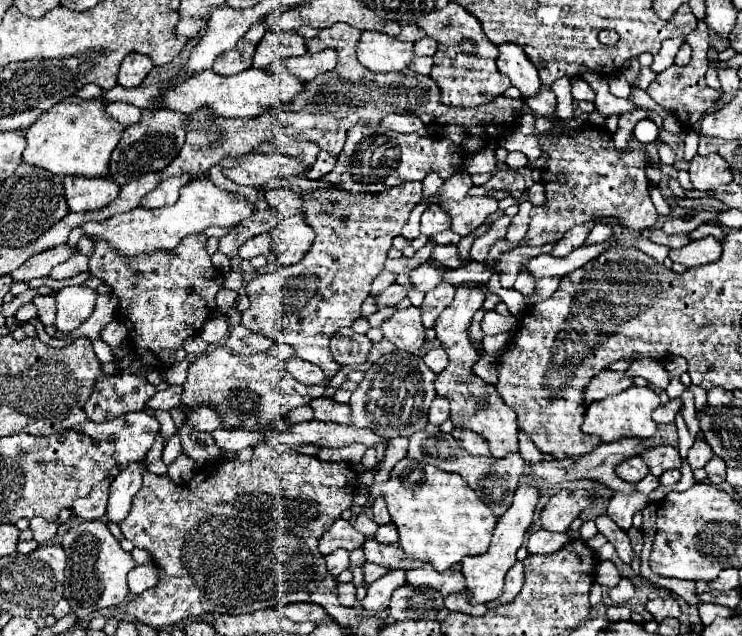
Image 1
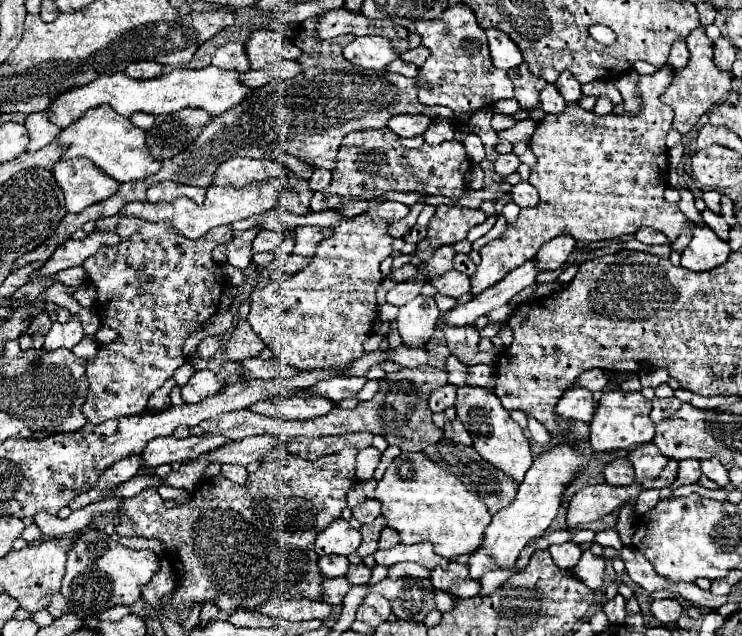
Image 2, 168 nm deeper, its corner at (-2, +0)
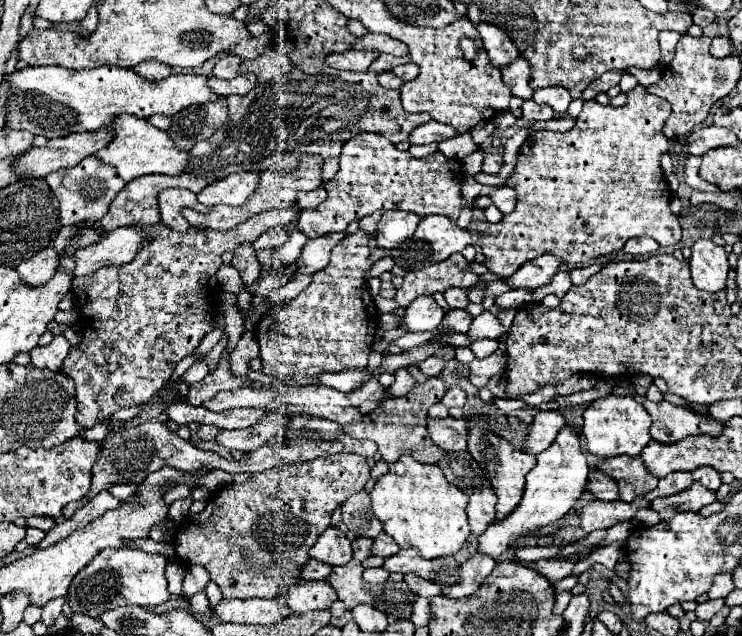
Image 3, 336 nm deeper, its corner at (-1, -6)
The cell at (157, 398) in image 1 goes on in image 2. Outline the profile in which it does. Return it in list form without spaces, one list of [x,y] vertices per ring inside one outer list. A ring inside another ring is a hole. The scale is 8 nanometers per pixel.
[[[198,370],[182,388],[182,398],[188,404],[196,404],[208,396],[220,394],[222,390],[224,390],[224,384],[218,380],[218,376],[212,370]]]

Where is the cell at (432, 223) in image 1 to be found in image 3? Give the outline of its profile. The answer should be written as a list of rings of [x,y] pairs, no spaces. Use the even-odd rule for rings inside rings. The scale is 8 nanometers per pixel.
[[[403,210],[385,212],[377,226],[377,246],[397,248],[403,240],[409,240],[415,234],[421,216]]]

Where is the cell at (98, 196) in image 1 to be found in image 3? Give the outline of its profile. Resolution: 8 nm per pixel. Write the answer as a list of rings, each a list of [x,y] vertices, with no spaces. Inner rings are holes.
[[[87,156],[81,160],[75,168],[61,168],[51,174],[47,174],[47,184],[51,186],[53,194],[59,200],[59,210],[61,210],[61,224],[65,226],[77,226],[83,220],[99,220],[107,214],[109,204],[117,196],[117,192],[125,186],[123,180],[119,180],[117,172],[99,162],[95,156]]]

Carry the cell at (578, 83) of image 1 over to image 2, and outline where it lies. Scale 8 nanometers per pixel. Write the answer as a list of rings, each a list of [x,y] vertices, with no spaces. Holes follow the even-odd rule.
[[[564,70],[560,74],[560,78],[554,82],[554,86],[558,88],[558,92],[562,94],[562,98],[566,100],[566,104],[574,104],[580,100],[582,92],[580,92],[580,84],[576,82],[576,78],[572,78],[572,74],[568,74],[568,70]]]

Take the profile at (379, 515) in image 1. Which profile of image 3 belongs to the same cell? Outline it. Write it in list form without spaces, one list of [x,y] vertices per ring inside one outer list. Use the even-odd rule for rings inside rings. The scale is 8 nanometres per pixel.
[[[355,538],[353,540],[353,558],[357,562],[367,560],[371,556],[371,544],[373,544],[371,538]]]

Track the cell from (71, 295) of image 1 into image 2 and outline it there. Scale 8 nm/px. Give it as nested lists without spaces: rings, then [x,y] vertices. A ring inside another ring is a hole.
[[[72,316],[70,322],[66,324],[60,324],[60,322],[54,322],[50,332],[46,334],[44,338],[44,350],[52,352],[52,350],[58,350],[58,348],[74,348],[80,340],[84,338],[84,332],[82,332],[82,324],[78,320],[78,316]]]

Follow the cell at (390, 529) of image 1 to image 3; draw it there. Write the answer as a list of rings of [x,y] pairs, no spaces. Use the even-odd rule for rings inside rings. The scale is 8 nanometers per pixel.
[[[381,532],[375,542],[373,542],[373,556],[381,556],[381,558],[389,558],[393,554],[399,552],[399,546],[395,544],[395,540],[391,540],[391,536],[387,536],[385,532]]]

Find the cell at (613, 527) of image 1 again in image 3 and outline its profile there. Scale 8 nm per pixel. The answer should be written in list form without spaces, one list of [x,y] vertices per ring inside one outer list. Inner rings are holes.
[[[707,600],[697,604],[697,620],[711,620],[713,614],[719,612],[723,606],[723,600]]]

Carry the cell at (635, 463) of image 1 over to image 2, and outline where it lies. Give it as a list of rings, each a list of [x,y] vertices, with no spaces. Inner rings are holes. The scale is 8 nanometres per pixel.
[[[616,458],[606,464],[604,482],[610,486],[630,486],[634,482],[634,470],[628,458]]]

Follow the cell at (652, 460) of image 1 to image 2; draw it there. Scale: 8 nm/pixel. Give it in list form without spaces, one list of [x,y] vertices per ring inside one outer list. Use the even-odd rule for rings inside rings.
[[[644,444],[644,446],[636,446],[634,450],[628,452],[626,456],[632,466],[634,466],[634,472],[636,472],[636,482],[642,484],[644,480],[650,480],[650,478],[658,478],[662,468],[666,466],[666,458],[662,454],[656,454],[654,452],[654,444]]]

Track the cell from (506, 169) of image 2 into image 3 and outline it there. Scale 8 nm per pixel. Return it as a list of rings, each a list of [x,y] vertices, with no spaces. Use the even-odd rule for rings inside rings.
[[[485,154],[485,158],[483,158],[483,172],[485,174],[497,174],[499,170],[501,170],[501,166],[503,166],[503,158],[501,158],[501,154]]]

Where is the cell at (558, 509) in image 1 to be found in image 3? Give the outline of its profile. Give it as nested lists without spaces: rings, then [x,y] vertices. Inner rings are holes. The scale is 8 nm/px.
[[[641,498],[633,502],[623,502],[623,500],[613,500],[613,502],[603,502],[603,500],[589,500],[587,506],[579,514],[581,528],[589,534],[593,530],[609,528],[619,520],[633,520],[637,510],[645,506]]]

